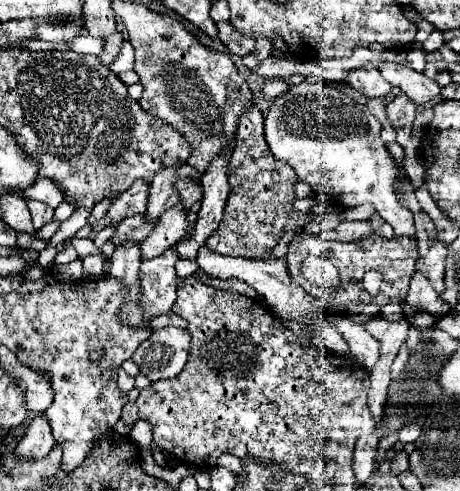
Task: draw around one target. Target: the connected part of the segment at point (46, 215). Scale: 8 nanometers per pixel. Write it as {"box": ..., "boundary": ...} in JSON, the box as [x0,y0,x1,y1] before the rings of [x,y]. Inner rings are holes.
{"box":[27,200,53,228],"boundary":[[[27,200],[27,206],[31,210],[31,218],[33,218],[33,226],[41,228],[47,222],[51,222],[53,218],[53,210],[45,204],[45,202],[37,202],[37,200]]]}

